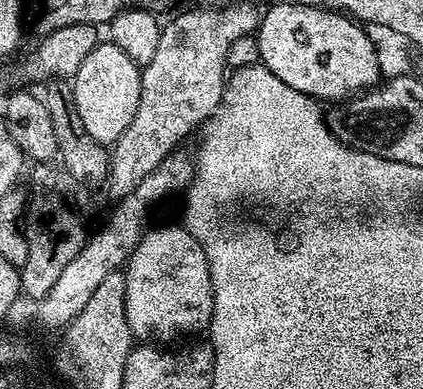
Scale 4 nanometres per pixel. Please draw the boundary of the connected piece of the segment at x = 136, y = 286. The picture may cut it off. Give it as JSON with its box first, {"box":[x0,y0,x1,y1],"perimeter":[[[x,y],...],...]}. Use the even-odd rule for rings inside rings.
{"box":[124,225,214,344],"perimeter":[[[185,225],[147,229],[124,267],[126,276],[126,319],[130,333],[146,344],[170,344],[173,338],[205,331],[214,315],[214,289],[204,248],[186,231]]]}

